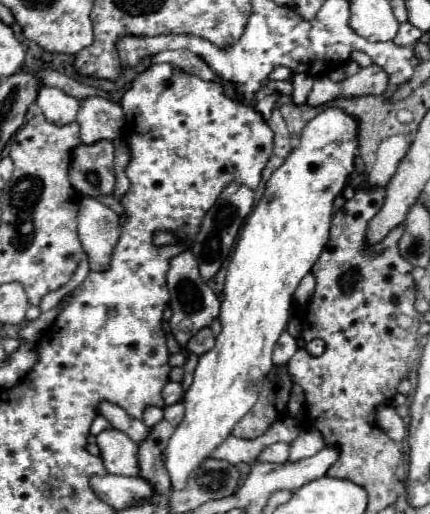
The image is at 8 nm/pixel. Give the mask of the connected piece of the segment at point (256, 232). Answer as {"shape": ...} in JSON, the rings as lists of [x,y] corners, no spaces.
{"shape":[[[336,106],[316,114],[302,128],[300,144],[270,176],[262,200],[250,212],[226,272],[220,310],[222,332],[216,336],[216,346],[198,360],[194,382],[182,400],[186,416],[164,450],[172,488],[184,488],[190,472],[230,436],[234,424],[256,404],[262,380],[274,366],[272,350],[286,330],[294,290],[324,250],[334,198],[354,172],[358,126],[354,116]]]}

